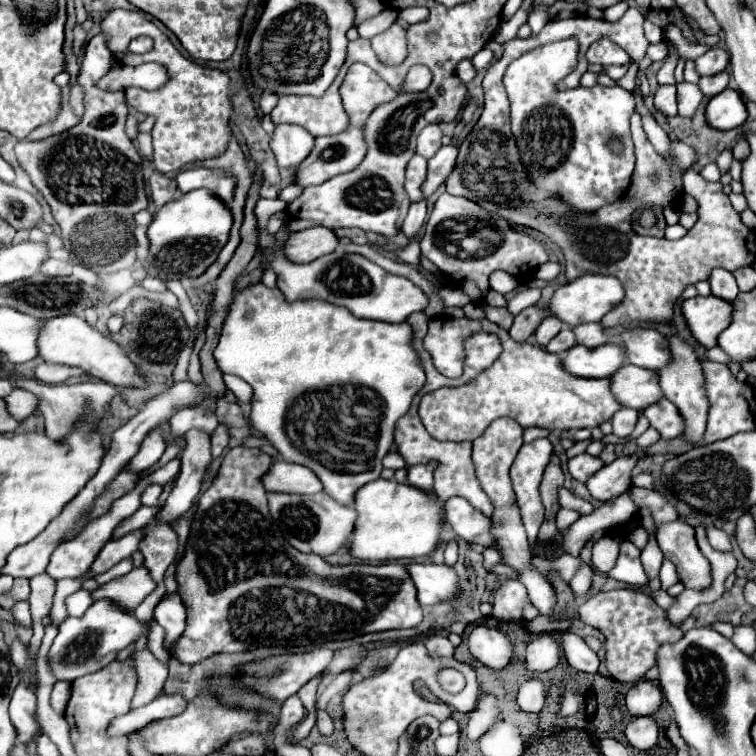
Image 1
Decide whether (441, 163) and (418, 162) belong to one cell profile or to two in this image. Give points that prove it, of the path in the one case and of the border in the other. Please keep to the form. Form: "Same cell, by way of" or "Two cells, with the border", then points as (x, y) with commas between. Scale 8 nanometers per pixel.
Two cells, with the border (425, 199), (425, 196), (422, 194), (421, 187), (423, 186), (424, 180), (426, 179), (427, 159)

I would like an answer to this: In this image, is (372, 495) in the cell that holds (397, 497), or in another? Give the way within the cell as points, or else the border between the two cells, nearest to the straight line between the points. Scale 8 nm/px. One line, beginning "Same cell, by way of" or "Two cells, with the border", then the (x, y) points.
Same cell, by way of (392, 503)

